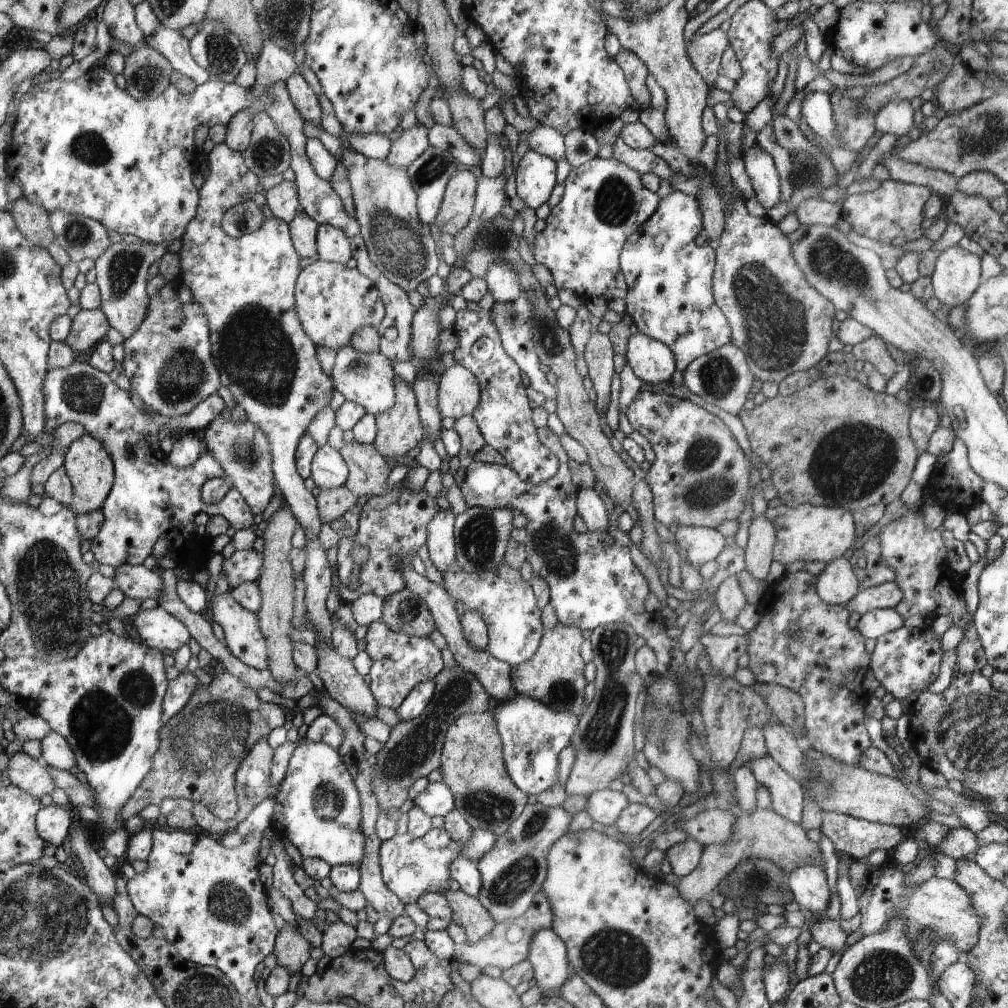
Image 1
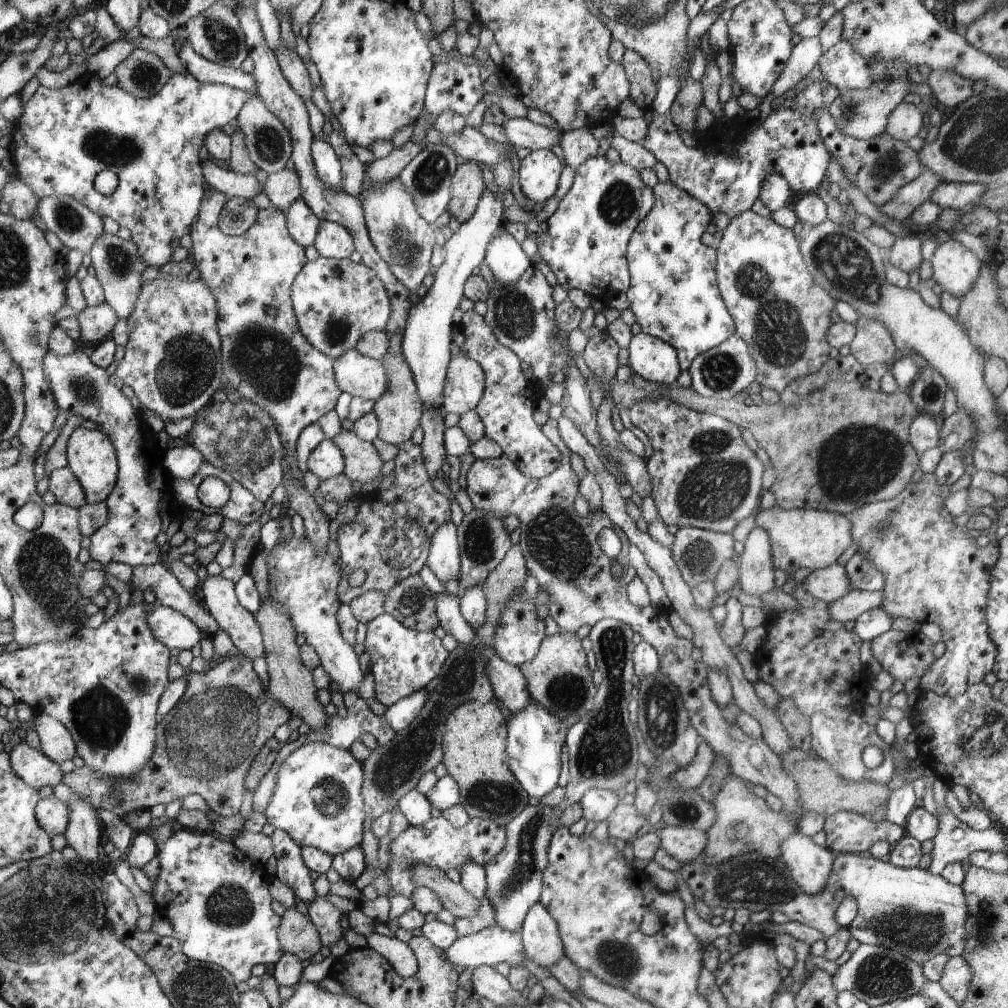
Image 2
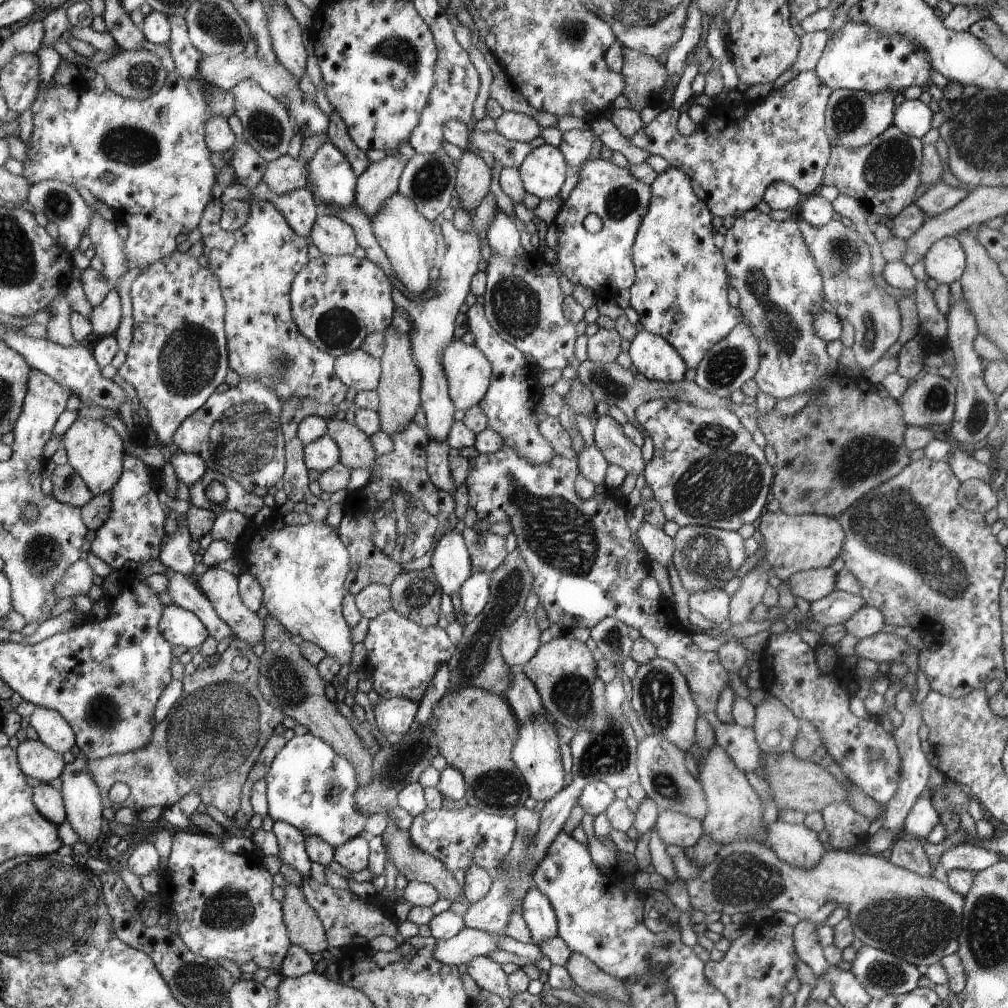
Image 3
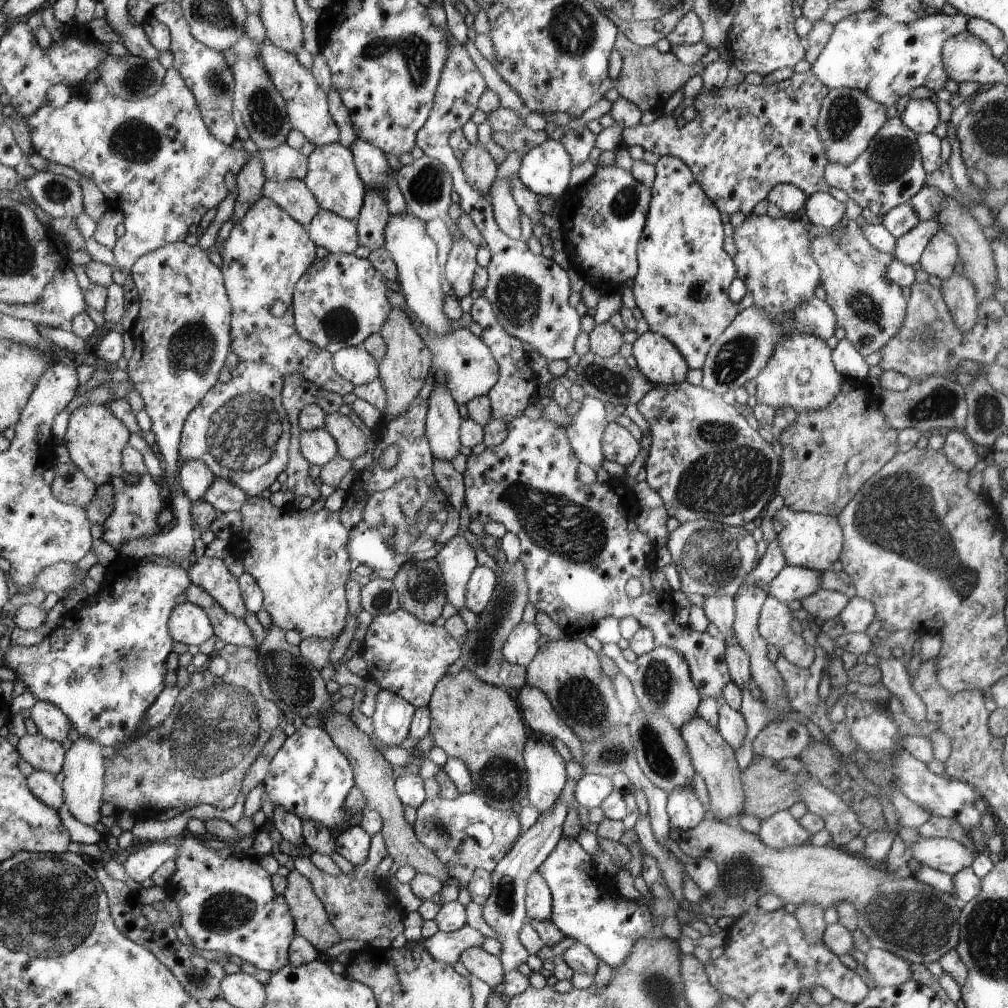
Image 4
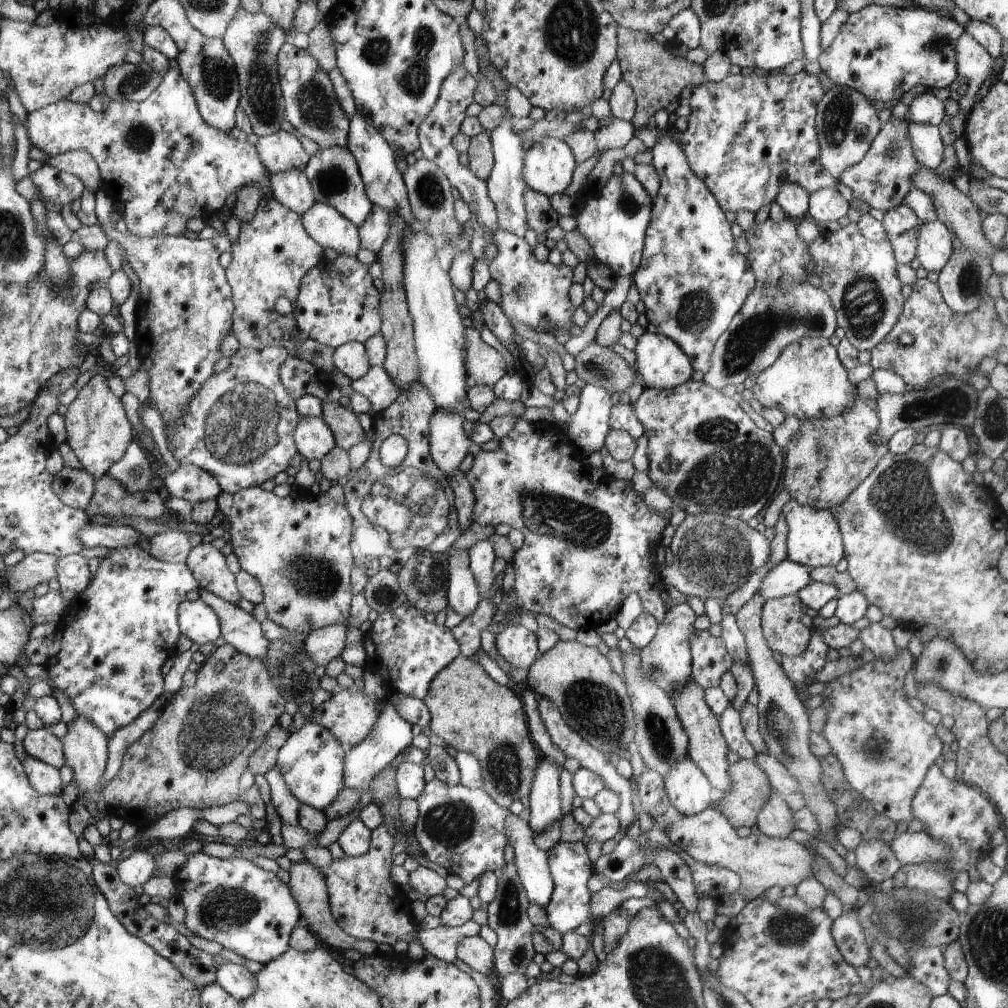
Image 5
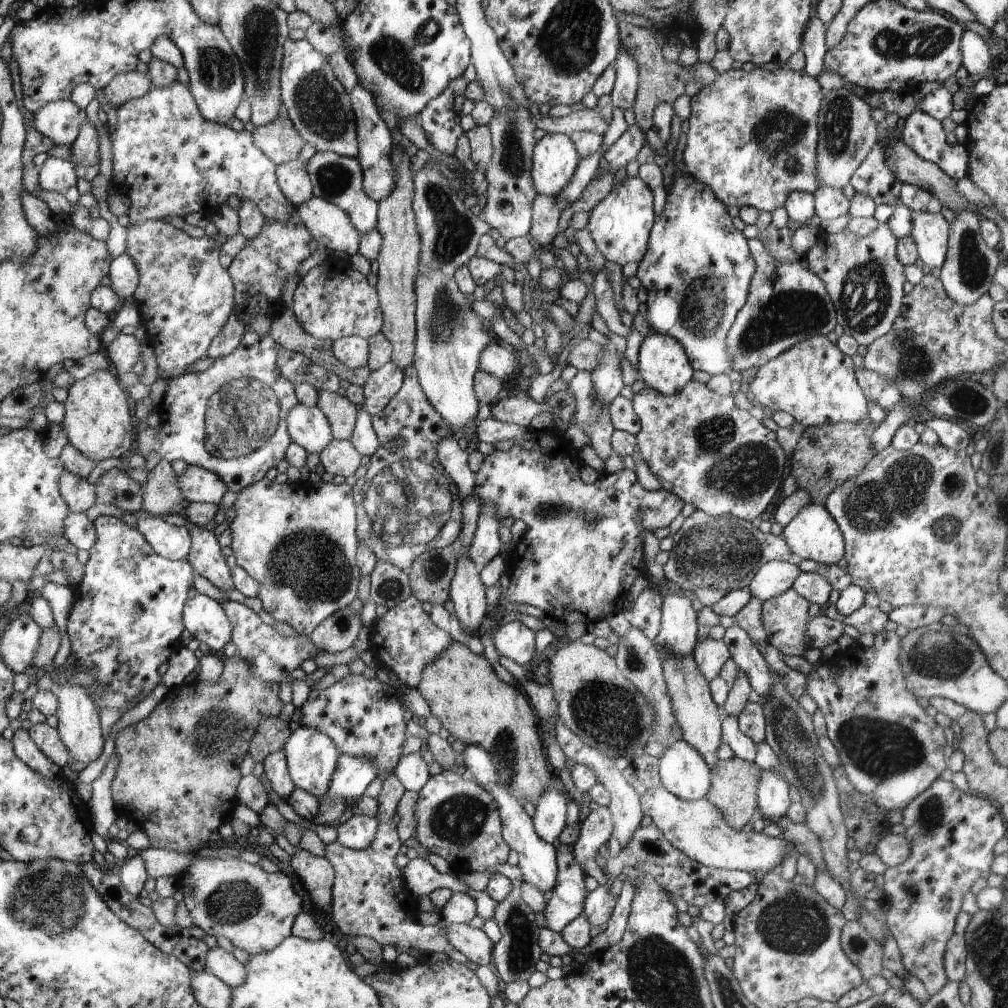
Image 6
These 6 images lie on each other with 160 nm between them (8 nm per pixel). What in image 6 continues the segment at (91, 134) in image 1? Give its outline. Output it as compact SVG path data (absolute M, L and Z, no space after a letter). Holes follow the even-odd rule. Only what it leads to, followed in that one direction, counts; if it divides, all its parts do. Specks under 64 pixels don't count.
M176 80L168 86L152 86L148 94L126 101L116 109L117 126L109 130L113 154L110 187L130 199L131 207L127 214L130 224L165 221L166 216L184 218L193 212L204 212L204 216L214 214L230 196L254 202L266 219L289 221L294 206L279 186L278 165L255 145L251 132L238 132L229 125L207 121L200 114L187 84ZM70 99L44 104L38 112L31 114L31 124L47 136L55 145L69 147L79 135L79 128L85 123L85 111L79 109Z

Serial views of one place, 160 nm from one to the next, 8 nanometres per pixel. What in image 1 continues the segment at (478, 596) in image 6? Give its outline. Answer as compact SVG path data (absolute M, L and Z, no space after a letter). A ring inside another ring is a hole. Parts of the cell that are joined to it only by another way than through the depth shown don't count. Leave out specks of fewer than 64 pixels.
M441 509L428 524L426 546L430 560L441 573L446 572L457 560L454 520L452 511Z

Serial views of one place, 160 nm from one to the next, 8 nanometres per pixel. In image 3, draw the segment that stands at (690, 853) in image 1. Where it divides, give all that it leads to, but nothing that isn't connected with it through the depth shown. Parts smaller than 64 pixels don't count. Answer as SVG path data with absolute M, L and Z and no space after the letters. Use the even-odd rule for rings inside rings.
M661 811L655 822L658 836L667 844L686 850L704 835L702 821L672 811Z

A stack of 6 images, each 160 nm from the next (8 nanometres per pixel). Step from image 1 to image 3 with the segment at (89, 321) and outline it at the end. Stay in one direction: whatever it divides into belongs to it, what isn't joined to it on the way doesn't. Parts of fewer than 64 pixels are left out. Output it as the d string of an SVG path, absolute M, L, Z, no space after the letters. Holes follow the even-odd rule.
M111 289L106 298L98 306L93 307L90 313L92 332L96 336L113 335L123 318L122 312L122 296L116 289Z

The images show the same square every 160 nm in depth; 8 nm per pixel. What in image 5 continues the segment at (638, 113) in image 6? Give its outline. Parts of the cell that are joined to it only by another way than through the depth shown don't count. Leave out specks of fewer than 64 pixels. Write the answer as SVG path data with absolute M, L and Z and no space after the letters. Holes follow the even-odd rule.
M624 27L617 30L617 59L623 74L621 80L633 88L636 97L635 115L631 120L636 129L646 126L656 112L680 99L685 86L694 88L707 81L702 65L679 57L671 47L659 44L649 34Z

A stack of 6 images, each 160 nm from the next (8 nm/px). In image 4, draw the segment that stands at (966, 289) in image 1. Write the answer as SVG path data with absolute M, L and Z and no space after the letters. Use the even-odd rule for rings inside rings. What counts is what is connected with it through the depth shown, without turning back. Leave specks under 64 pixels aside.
M940 229L926 246L919 260L922 270L942 280L954 275L954 265L959 256L956 241Z

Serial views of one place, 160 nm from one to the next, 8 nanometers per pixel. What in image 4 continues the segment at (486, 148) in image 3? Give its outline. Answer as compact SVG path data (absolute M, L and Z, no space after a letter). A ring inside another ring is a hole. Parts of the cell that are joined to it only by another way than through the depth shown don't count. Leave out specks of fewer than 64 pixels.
M527 126L515 130L513 133L505 133L504 131L493 131L492 140L502 146L503 150L508 152L516 152L521 157L526 153L530 153L532 149L540 146L546 139L547 133L544 130L534 131Z

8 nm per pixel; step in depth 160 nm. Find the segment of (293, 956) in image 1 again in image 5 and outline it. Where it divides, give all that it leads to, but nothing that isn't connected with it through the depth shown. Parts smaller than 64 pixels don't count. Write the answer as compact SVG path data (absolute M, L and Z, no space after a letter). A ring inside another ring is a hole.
M307 860L303 863L291 863L288 872L290 881L287 885L299 905L300 914L303 914L304 924L312 934L316 934L320 938L323 945L328 945L330 948L334 946L334 948L340 948L340 950L358 950L362 956L372 956L378 952L378 945L375 942L355 939L347 935L337 925L331 913L326 881L318 867Z

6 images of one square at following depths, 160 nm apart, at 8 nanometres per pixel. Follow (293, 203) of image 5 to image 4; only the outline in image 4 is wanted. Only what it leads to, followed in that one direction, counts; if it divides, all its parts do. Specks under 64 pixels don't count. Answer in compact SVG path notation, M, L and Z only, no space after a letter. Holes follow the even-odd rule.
M288 179L285 181L266 181L262 187L262 197L272 199L296 222L309 225L319 211L318 201L304 181Z

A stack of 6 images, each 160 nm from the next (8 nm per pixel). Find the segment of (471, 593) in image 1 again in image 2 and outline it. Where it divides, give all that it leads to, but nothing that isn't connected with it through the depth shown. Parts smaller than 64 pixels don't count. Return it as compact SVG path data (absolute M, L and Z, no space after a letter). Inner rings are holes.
M528 598L522 600L522 603L510 600L500 618L500 624L496 628L495 641L489 646L504 662L520 667L524 662L528 662L536 656L542 640L546 636L545 622L538 617L534 600Z

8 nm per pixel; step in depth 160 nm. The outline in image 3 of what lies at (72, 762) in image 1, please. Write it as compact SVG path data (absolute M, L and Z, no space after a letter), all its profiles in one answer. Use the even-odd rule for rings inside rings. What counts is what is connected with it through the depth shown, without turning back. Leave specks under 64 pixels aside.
M36 707L30 715L30 726L36 730L38 740L52 750L64 754L75 744L75 734L68 721L55 710Z

